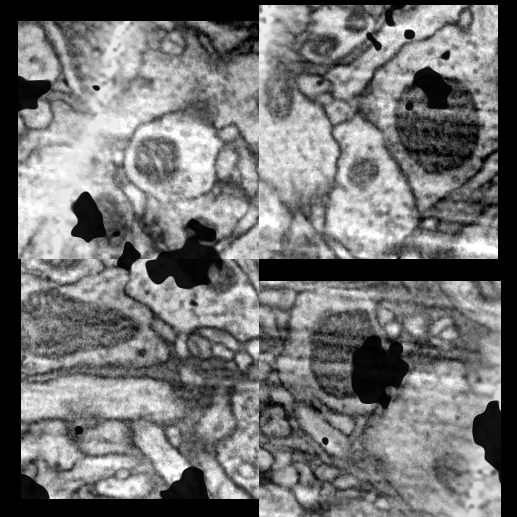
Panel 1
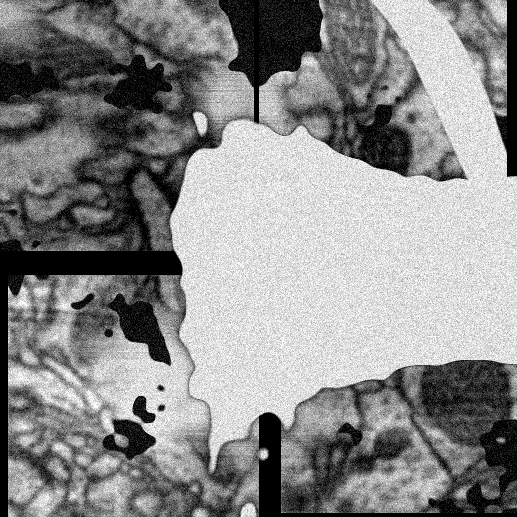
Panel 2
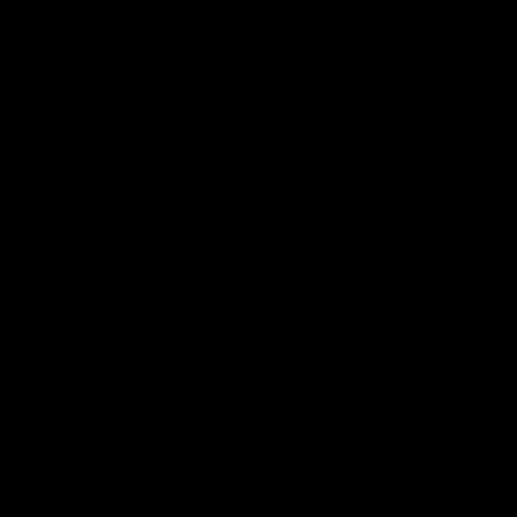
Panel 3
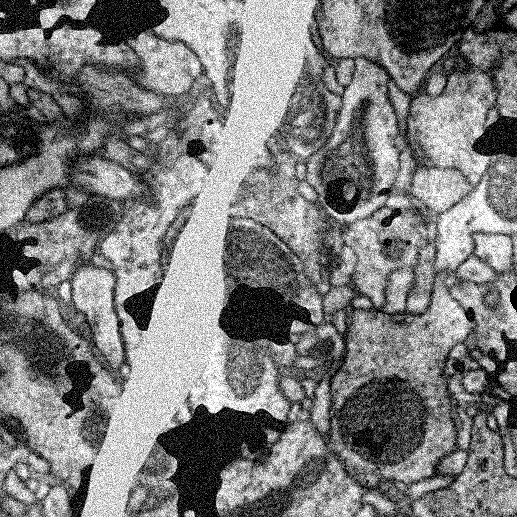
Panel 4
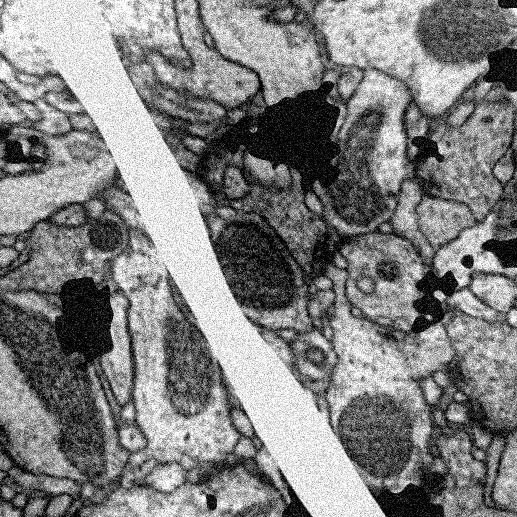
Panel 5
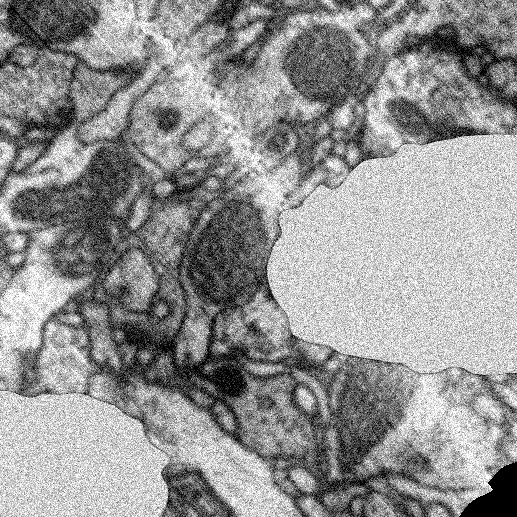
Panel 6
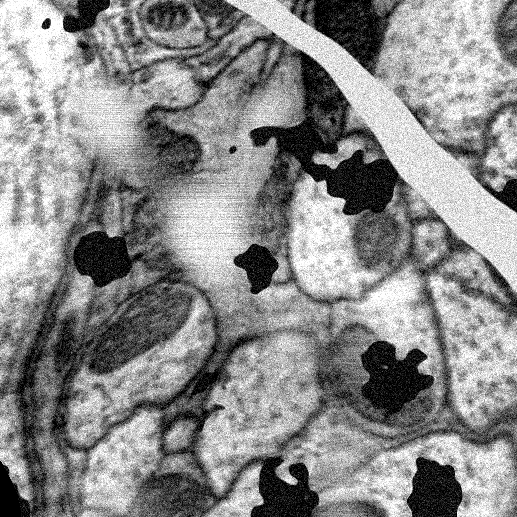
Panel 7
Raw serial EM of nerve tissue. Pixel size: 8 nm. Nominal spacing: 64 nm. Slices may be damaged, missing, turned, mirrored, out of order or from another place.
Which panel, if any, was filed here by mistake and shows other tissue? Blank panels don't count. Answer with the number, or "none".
7

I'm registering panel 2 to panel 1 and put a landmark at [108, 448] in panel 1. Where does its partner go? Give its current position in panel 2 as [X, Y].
[93, 175]

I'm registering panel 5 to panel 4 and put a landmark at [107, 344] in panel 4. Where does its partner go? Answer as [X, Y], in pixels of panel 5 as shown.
[116, 367]

